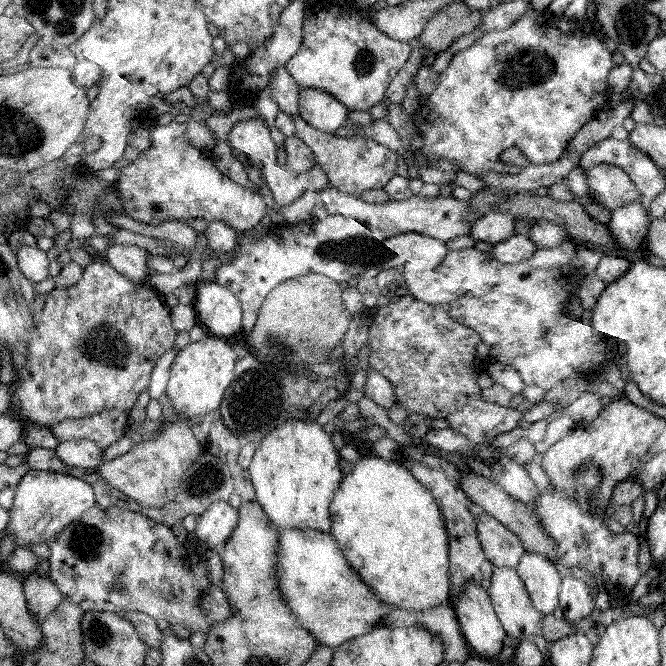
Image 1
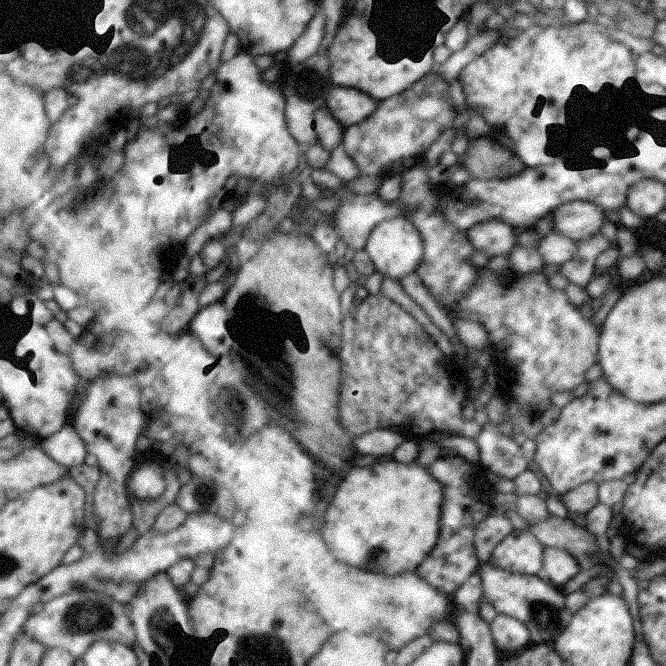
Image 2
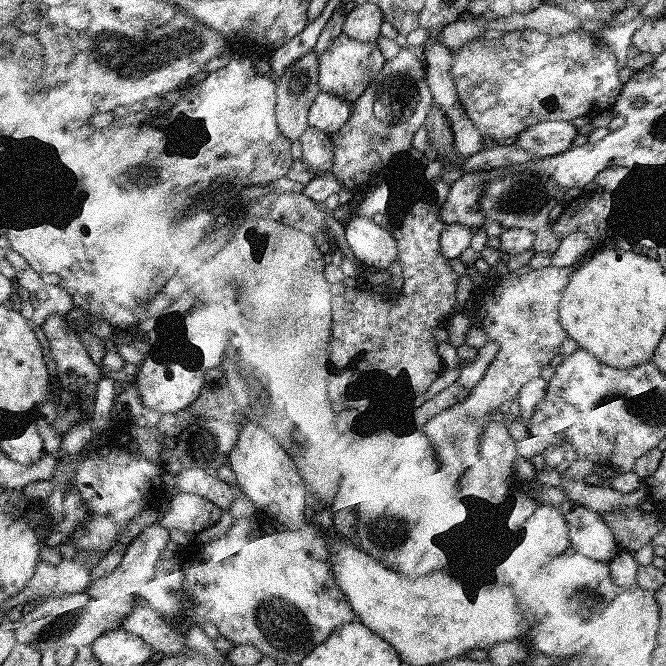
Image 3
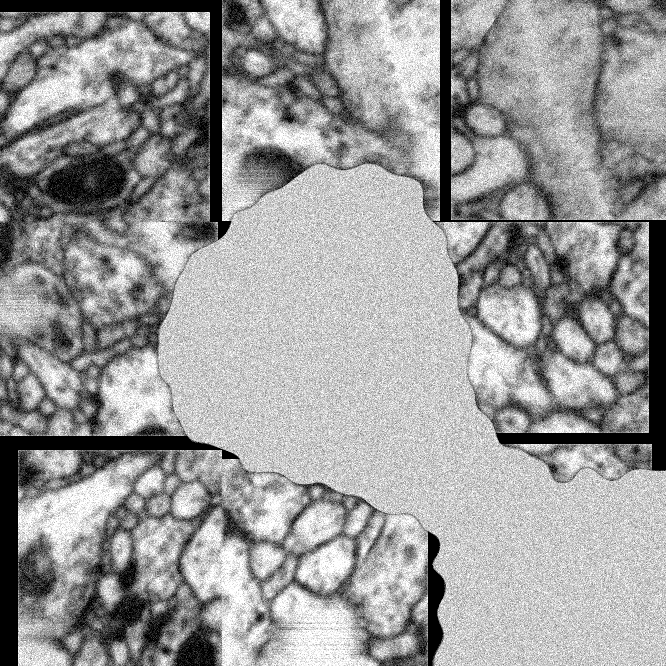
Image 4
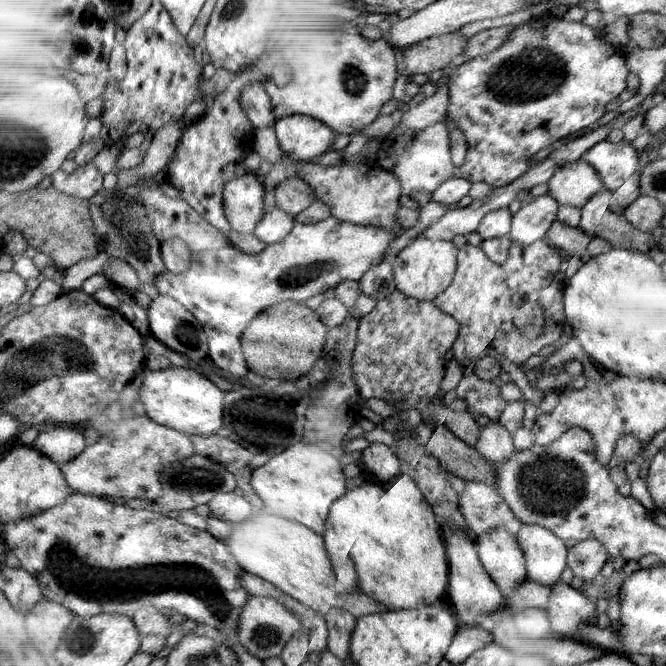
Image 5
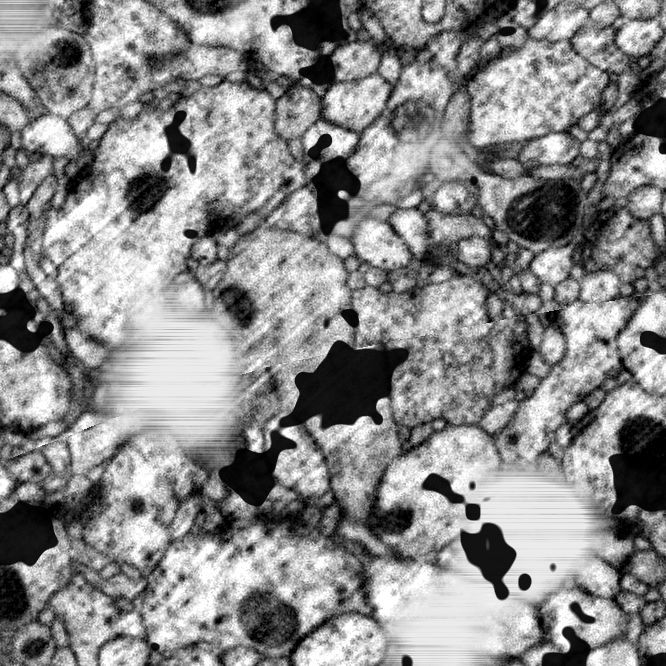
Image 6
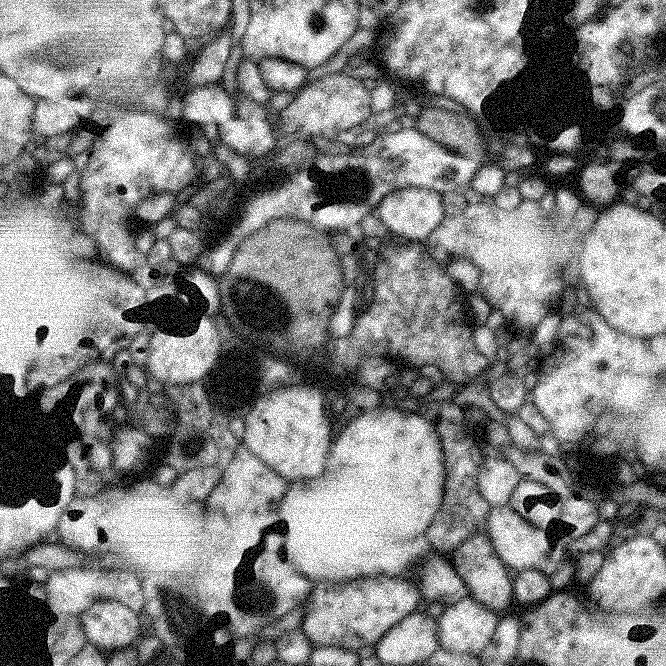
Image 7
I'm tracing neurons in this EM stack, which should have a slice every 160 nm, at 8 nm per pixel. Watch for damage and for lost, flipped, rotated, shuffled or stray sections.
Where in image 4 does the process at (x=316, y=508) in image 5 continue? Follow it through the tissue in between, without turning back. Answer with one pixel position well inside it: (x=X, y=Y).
(x=292, y=2)

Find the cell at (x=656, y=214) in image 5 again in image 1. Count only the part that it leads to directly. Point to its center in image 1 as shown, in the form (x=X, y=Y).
(x=664, y=239)

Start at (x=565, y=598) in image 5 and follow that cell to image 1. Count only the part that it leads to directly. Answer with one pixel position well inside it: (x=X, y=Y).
(x=571, y=657)

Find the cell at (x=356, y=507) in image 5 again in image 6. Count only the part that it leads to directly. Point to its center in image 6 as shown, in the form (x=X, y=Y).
(x=431, y=496)

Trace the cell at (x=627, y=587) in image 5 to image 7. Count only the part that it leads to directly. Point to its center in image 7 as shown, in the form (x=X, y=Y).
(x=635, y=578)

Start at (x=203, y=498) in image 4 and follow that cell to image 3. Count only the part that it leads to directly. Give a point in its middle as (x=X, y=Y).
(x=571, y=247)

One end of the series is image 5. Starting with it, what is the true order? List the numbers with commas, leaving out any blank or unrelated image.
5, 1, 7, 2, 3, 6, 4

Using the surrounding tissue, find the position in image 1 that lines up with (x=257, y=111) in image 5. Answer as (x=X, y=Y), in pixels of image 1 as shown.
(x=269, y=73)

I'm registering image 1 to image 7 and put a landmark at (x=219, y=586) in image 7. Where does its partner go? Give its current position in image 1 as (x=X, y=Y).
(x=233, y=642)

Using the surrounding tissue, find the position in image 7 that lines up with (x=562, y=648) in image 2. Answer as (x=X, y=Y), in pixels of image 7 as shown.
(x=588, y=607)

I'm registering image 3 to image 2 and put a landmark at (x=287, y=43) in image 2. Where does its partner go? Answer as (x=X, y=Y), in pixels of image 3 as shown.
(x=279, y=46)

